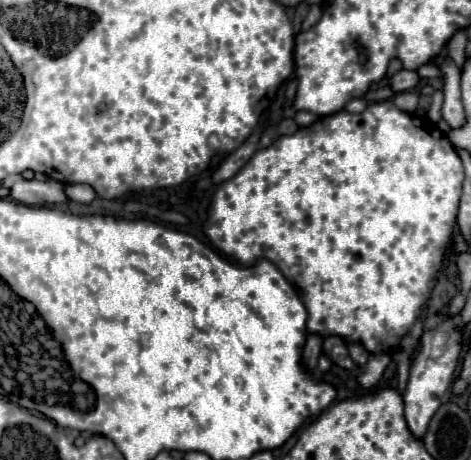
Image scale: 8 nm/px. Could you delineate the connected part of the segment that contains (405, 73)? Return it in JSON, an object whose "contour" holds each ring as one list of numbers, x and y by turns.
{"contour":[[401,70,391,78,391,86,395,92,403,92,403,90,411,90,419,84,419,74,411,72,411,70]]}

